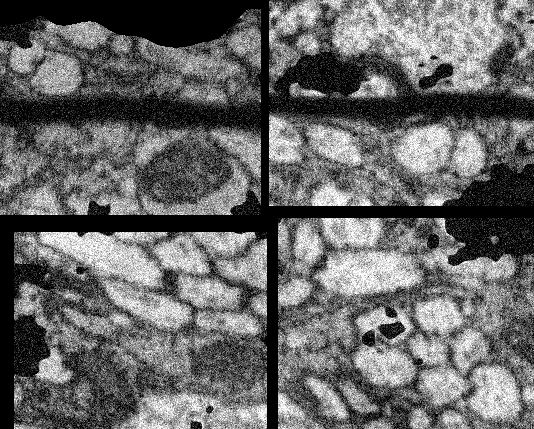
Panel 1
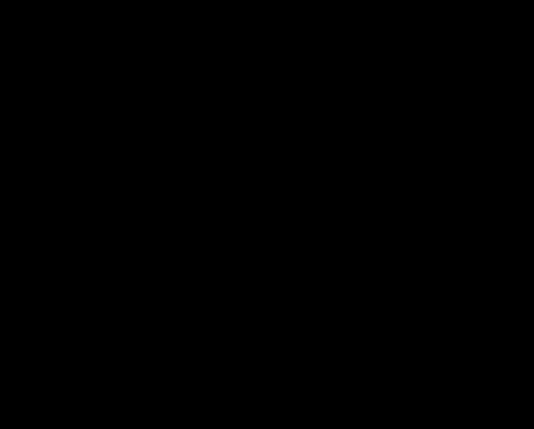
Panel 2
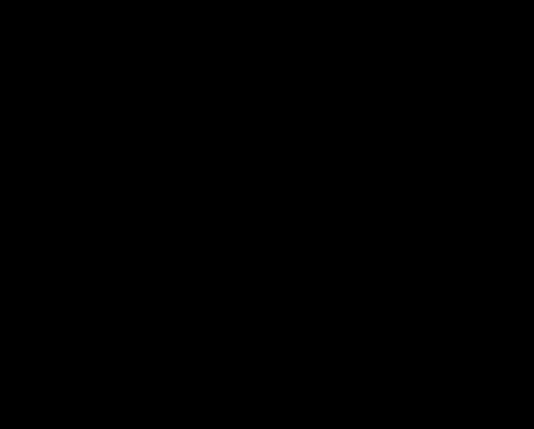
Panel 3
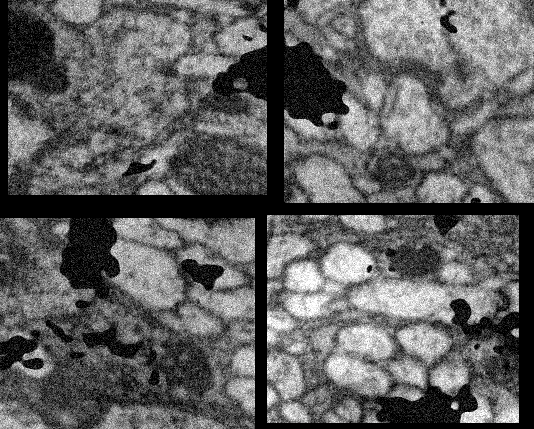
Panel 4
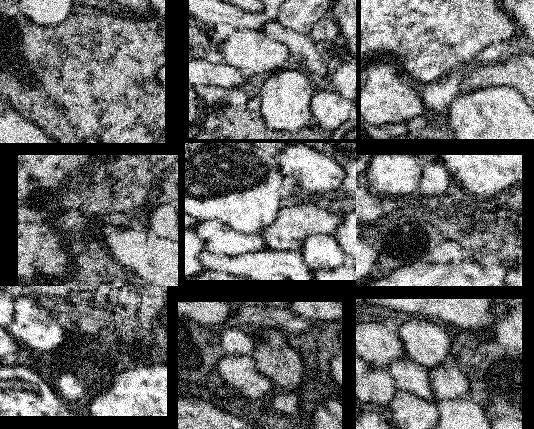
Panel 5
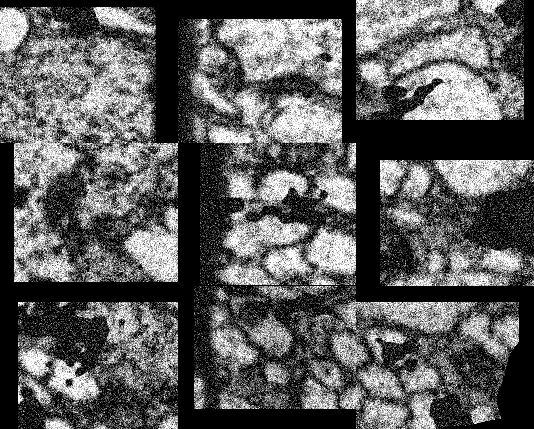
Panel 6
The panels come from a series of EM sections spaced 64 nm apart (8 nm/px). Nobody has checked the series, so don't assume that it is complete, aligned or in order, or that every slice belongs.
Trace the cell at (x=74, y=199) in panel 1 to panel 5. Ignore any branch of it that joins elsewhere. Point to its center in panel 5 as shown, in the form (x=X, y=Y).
(x=163, y=219)

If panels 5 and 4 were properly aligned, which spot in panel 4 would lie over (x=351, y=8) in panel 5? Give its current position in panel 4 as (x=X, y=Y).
(x=372, y=12)

